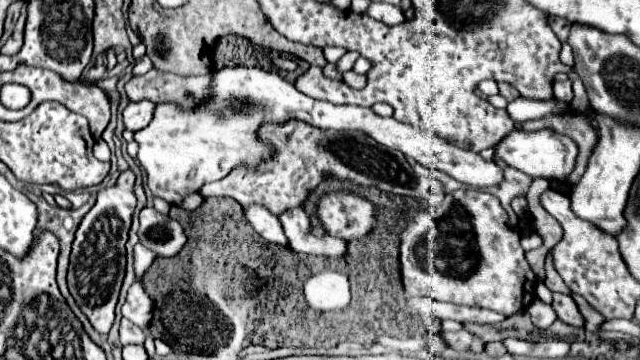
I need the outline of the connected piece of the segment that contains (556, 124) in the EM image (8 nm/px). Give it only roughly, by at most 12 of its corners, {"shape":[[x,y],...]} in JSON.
{"shape":[[552,114],[528,120],[522,130],[550,128],[576,140],[578,158],[570,182],[578,184],[596,146],[586,114]]}

